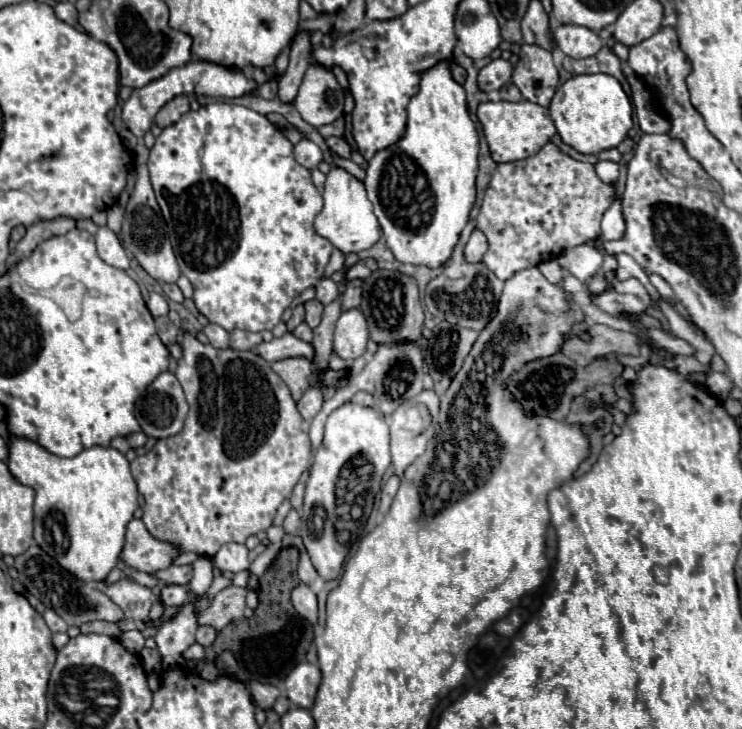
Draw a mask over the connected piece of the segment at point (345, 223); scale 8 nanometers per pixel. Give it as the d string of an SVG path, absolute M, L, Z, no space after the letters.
M333 167L325 181L323 199L325 199L325 205L323 205L321 213L315 217L313 225L315 225L315 231L321 237L329 239L341 253L345 253L345 255L359 253L363 249L371 249L379 241L381 229L379 229L377 217L373 213L373 205L367 199L365 185L359 179L355 179L341 167Z

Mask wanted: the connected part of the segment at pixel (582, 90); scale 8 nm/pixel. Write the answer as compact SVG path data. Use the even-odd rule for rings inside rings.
M605 73L575 75L565 81L557 89L549 105L549 113L563 143L583 155L597 155L599 151L617 147L633 127L633 107L629 97L625 95L619 81Z

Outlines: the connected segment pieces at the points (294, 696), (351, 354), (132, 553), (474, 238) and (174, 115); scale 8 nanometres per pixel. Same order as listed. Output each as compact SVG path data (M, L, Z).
M299 663L285 679L285 693L289 701L297 707L309 709L317 695L317 687L321 683L321 671L313 663Z
M347 309L341 313L335 325L333 349L341 359L357 359L365 353L369 329L359 309Z
M133 519L127 525L127 543L123 547L121 559L125 559L133 569L143 573L161 571L167 569L179 555L181 549L175 543L165 543L149 535L141 519Z
M473 229L467 245L465 245L465 259L469 263L479 263L483 259L487 251L487 237L479 231L479 229Z
M177 95L175 99L171 99L165 107L161 107L161 111L157 113L157 119L155 119L155 123L159 125L159 127L169 127L169 125L173 125L181 115L185 115L189 111L189 99L187 99L187 95Z

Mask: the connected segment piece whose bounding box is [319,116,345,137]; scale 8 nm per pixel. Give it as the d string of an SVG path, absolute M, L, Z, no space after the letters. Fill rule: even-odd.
M342 116L337 121L333 121L333 123L327 123L325 127L319 127L319 133L331 133L335 137L345 137L343 135L343 125L345 125L345 120Z

